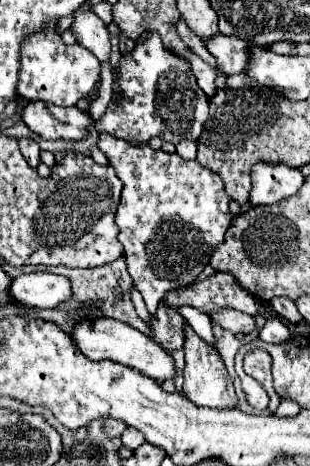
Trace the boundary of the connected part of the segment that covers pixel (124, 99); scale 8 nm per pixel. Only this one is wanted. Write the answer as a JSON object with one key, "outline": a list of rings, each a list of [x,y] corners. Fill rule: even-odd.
{"outline":[[[145,31],[139,37],[135,49],[121,57],[113,77],[113,99],[105,115],[95,123],[97,133],[115,135],[131,145],[147,143],[151,137],[173,145],[185,139],[197,141],[209,117],[209,97],[199,91],[191,63],[167,51],[155,31]]]}

